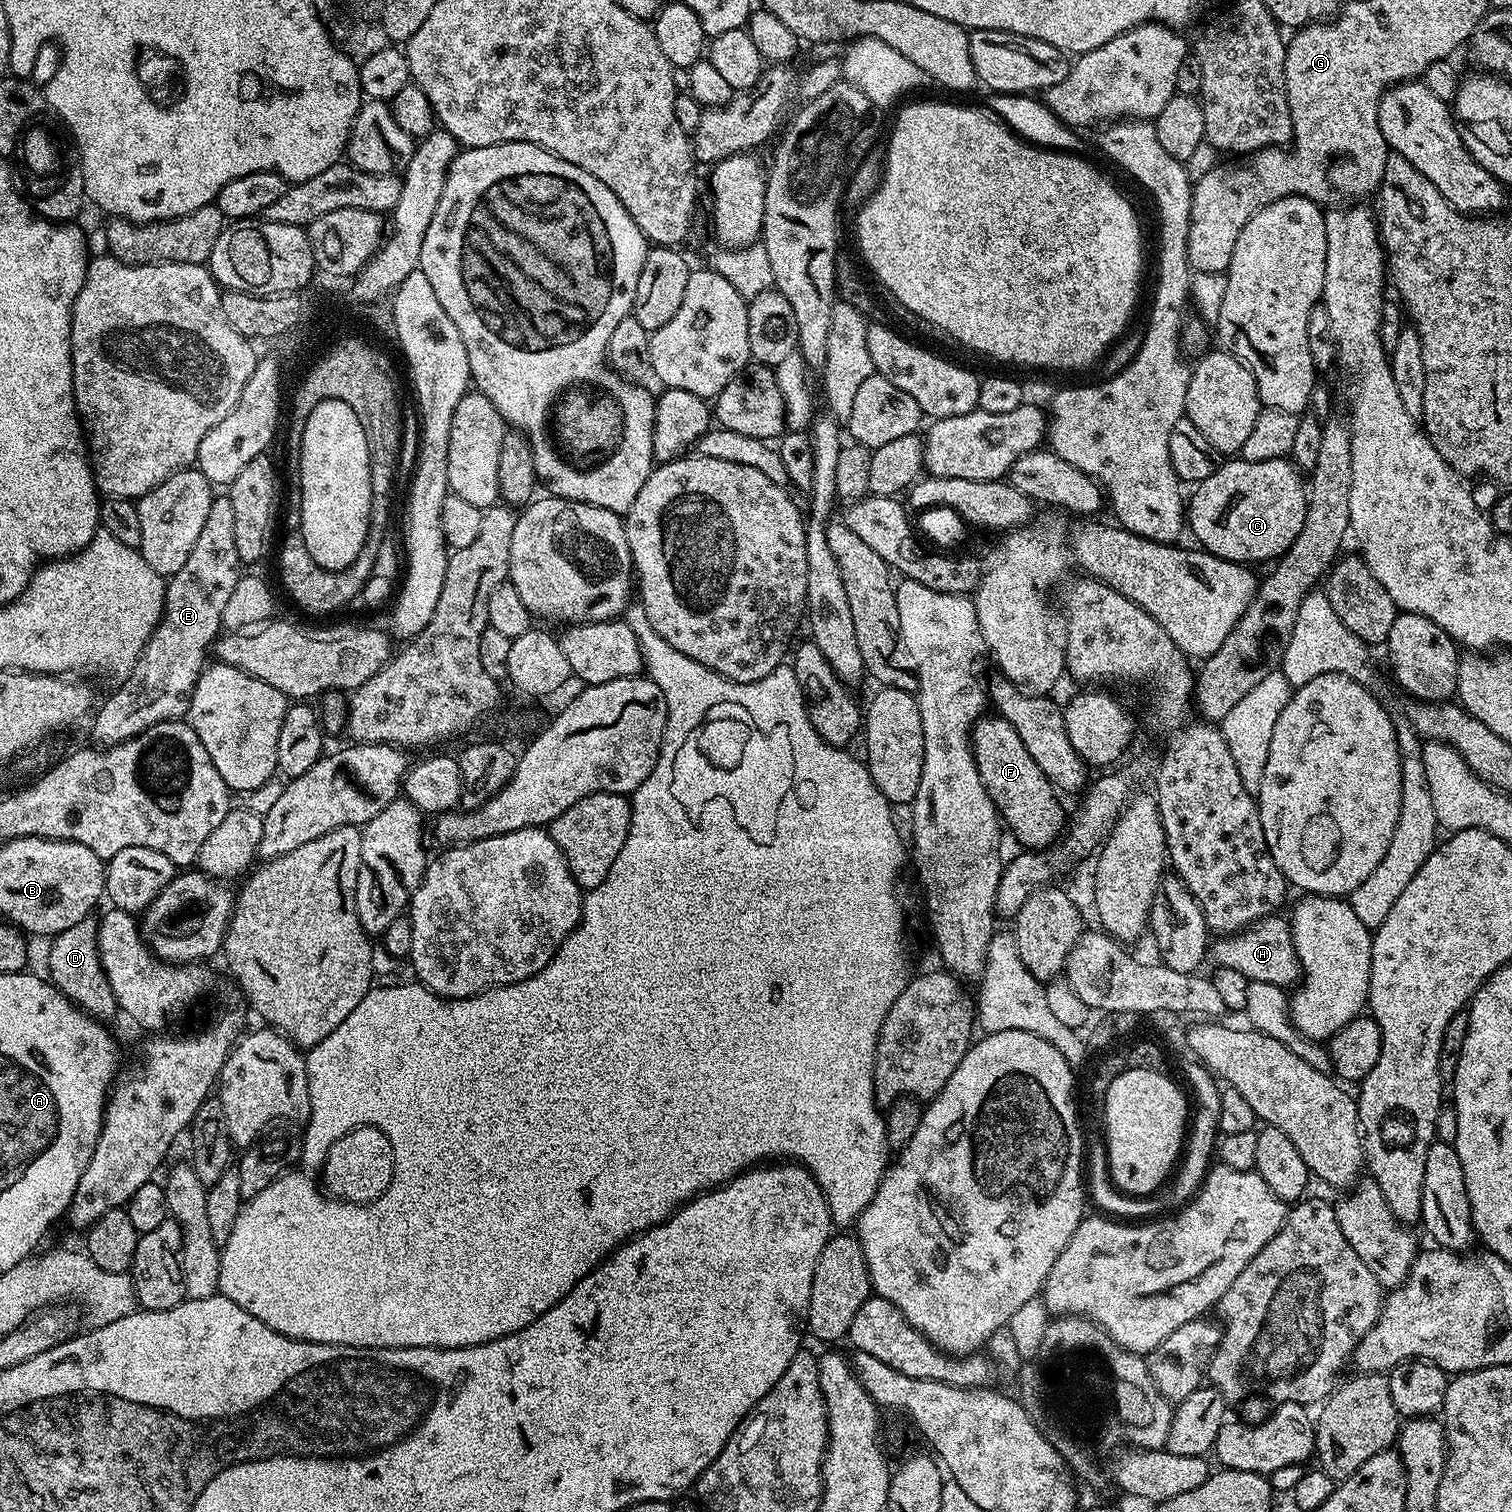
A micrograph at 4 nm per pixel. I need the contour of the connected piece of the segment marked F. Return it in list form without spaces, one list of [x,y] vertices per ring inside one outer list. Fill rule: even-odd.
[[[986,714],[972,728],[970,739],[972,742],[972,753],[978,766],[978,774],[986,786],[986,790],[990,794],[997,812],[1000,813],[1003,827],[1007,831],[1009,828],[1012,831],[1013,838],[1025,849],[1051,849],[1055,845],[1052,843],[1056,840],[1056,832],[1063,833],[1065,831],[1066,812],[1064,816],[1064,808],[1060,805],[1059,798],[1061,799],[1061,797],[1058,795],[1057,789],[1052,781],[1046,778],[1046,774],[1042,774],[1042,766],[1038,766],[1038,762],[1034,762],[1034,758],[1030,758],[1025,744],[1022,743],[1022,738],[1018,738],[1014,726],[1010,726],[1010,722],[1003,720],[999,714]]]

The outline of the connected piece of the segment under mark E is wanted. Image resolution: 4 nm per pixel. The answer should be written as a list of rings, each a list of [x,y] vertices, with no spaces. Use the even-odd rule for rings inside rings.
[[[220,494],[212,501],[206,522],[202,525],[202,534],[198,534],[198,542],[194,542],[194,550],[190,550],[190,558],[186,558],[186,563],[182,565],[182,570],[178,570],[178,574],[167,577],[164,585],[164,612],[158,626],[152,631],[152,637],[134,662],[132,672],[123,682],[113,687],[116,689],[105,698],[101,708],[99,705],[95,709],[91,717],[92,736],[96,739],[93,741],[97,745],[121,744],[158,722],[187,717],[192,691],[206,667],[204,655],[207,652],[209,655],[214,641],[221,635],[226,602],[230,602],[230,594],[234,594],[234,586],[238,586],[240,581],[242,572],[236,567],[241,567],[241,564],[237,547],[234,546],[234,506],[230,506],[227,494]]]

